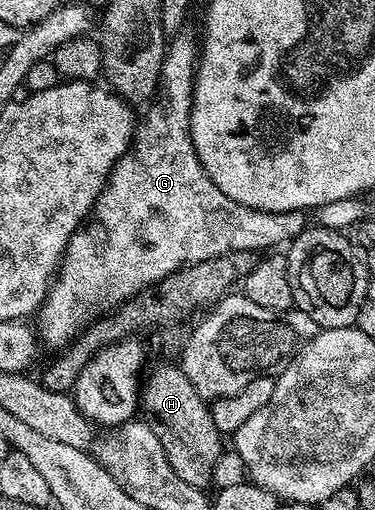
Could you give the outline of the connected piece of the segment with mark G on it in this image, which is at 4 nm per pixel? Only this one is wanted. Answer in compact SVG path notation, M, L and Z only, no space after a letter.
M182 30L169 37L162 63L158 104L151 103L145 109L146 121L135 127L129 152L125 152L111 170L109 181L98 196L92 215L76 230L76 234L72 234L46 298L36 313L36 331L41 343L51 344L54 350L65 348L91 318L121 305L146 288L153 288L165 276L171 276L188 264L226 256L229 252L257 253L258 248L274 250L277 244L289 245L308 227L308 218L303 211L258 212L255 208L237 204L222 193L220 186L216 186L204 170L190 137L194 77L200 54L196 40L187 32Z

